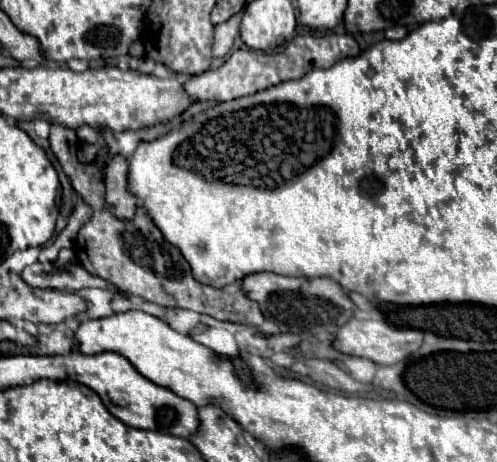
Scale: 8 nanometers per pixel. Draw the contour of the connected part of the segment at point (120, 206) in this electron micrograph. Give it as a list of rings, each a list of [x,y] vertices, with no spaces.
[[[117,155],[107,165],[105,173],[105,185],[107,185],[107,205],[115,217],[121,221],[129,221],[135,215],[135,197],[127,191],[127,169],[129,163],[125,157]]]

